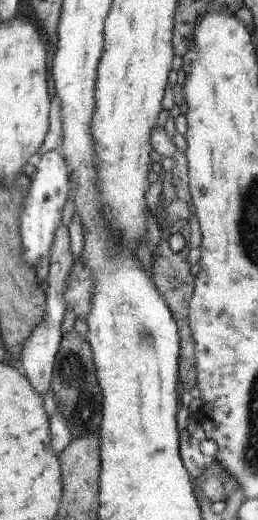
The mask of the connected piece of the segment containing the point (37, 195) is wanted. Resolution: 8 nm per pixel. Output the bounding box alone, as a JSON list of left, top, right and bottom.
[19,149,69,268]

